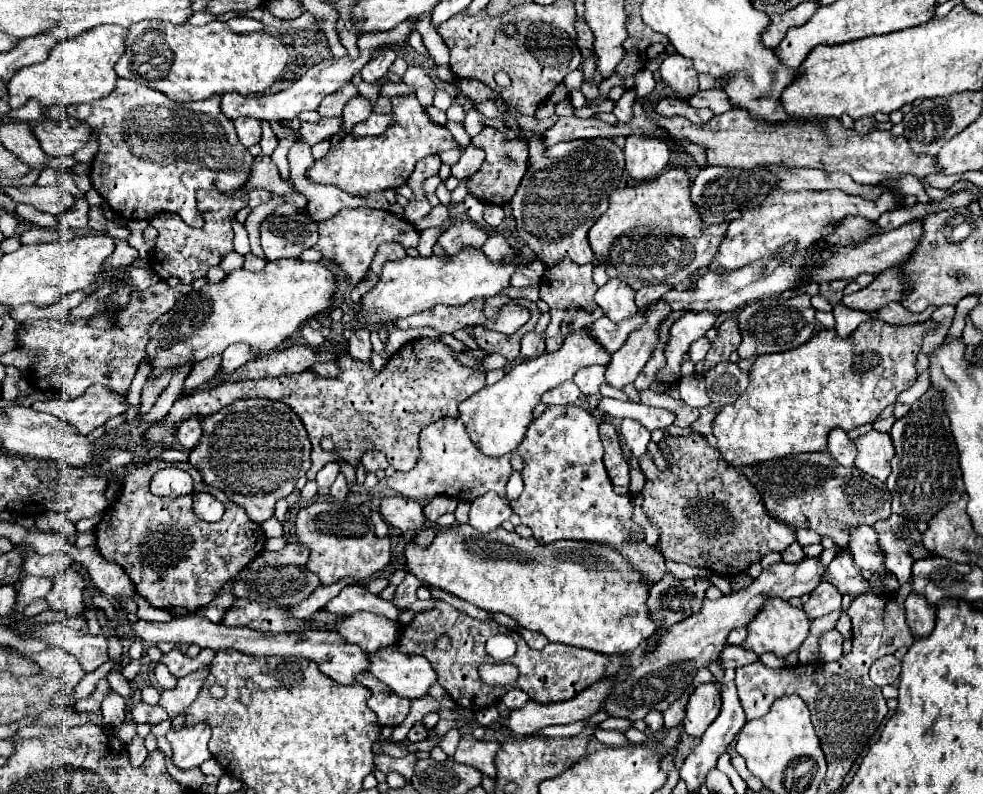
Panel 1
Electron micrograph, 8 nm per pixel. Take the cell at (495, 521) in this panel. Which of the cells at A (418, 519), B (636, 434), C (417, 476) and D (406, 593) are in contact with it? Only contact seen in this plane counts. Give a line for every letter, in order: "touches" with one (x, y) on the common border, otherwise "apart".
A: apart
B: apart
C: touches (486, 492)
D: apart

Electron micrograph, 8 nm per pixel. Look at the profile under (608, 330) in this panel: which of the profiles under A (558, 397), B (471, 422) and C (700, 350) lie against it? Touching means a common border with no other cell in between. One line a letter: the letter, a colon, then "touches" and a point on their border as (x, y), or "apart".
A: apart
B: touches (597, 341)
C: apart

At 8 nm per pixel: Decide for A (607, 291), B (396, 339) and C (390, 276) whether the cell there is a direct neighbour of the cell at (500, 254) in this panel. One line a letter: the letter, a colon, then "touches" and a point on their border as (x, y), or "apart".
A: apart
B: apart
C: touches (495, 261)

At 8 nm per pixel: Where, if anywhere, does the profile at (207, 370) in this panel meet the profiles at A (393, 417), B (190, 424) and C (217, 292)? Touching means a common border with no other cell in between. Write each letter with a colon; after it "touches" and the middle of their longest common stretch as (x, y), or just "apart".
A: touches (194, 390)
B: apart
C: touches (206, 357)

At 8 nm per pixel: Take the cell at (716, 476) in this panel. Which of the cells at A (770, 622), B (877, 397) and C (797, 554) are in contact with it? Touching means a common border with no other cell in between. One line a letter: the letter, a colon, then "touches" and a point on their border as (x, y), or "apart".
A: apart
B: touches (727, 462)
C: touches (788, 546)

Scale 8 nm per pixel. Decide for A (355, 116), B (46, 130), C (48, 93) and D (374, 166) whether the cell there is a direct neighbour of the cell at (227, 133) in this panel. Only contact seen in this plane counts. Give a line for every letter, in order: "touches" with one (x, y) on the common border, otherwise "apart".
A: apart
B: touches (86, 125)
C: touches (95, 99)
D: apart

